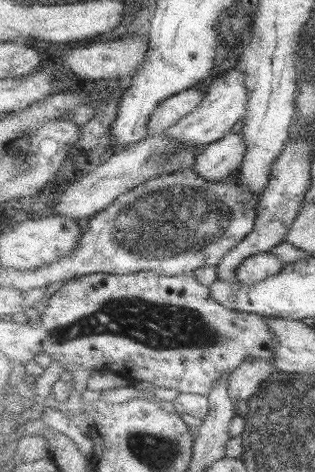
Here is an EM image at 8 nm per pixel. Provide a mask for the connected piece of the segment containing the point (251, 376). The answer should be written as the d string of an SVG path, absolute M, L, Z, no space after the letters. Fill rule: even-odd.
M248 356L246 363L242 363L229 377L229 394L233 401L248 401L256 393L258 387L265 379L275 372L274 367L266 359L254 359Z

